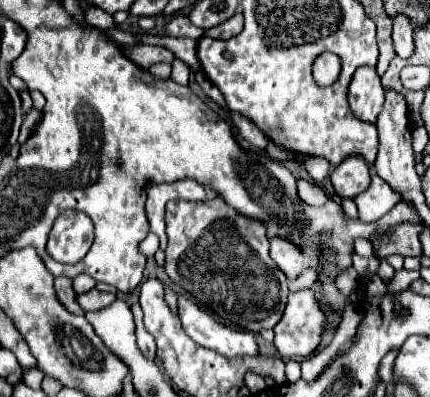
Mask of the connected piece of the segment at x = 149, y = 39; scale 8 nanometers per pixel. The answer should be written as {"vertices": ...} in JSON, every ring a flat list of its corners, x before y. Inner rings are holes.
{"vertices":[[137,33,135,37,142,44,161,45,172,51,176,58,183,60,193,71,201,70,201,64,197,57,197,41,189,38,157,36,146,33]]}

